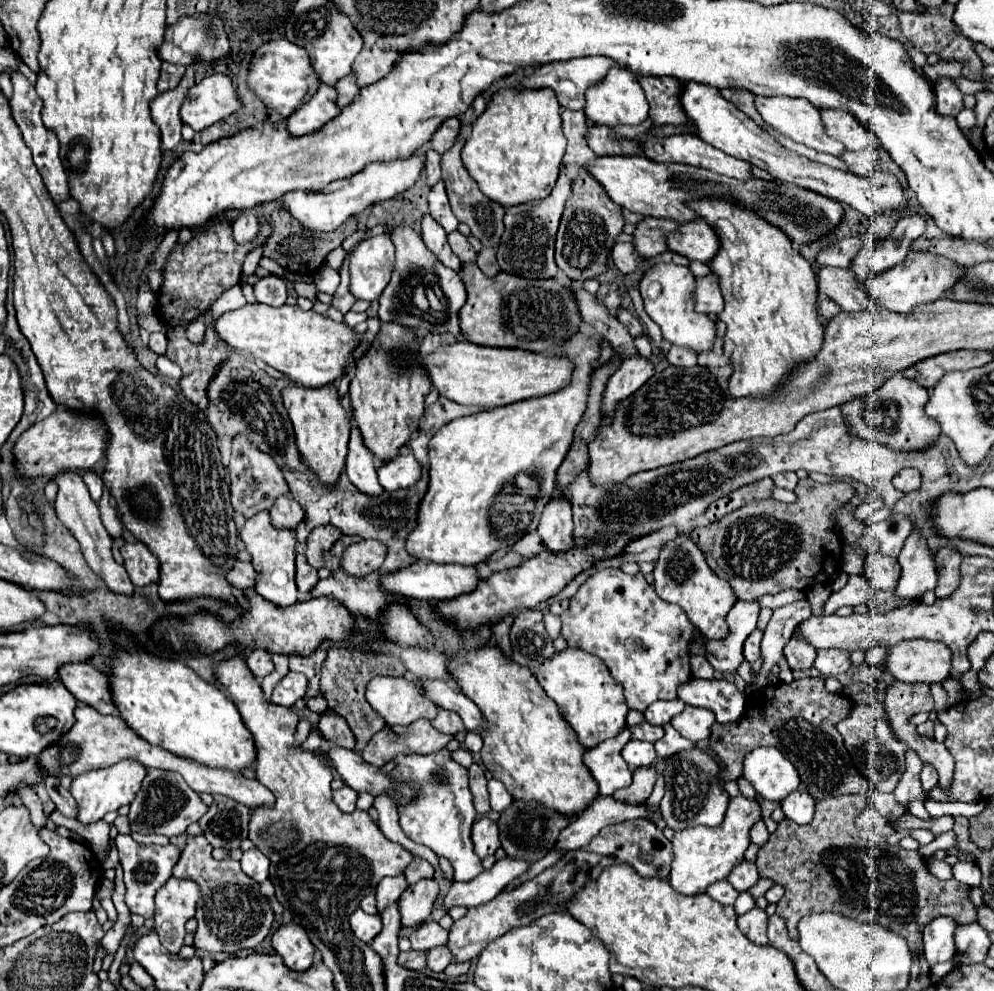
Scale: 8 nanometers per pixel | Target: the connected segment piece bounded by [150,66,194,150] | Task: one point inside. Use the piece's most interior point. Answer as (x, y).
(165, 109)

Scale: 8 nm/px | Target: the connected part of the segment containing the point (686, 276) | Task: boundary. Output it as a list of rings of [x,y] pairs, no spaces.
[[[652,264],[644,270],[644,276],[640,278],[638,290],[644,300],[646,314],[660,326],[662,336],[676,344],[676,346],[688,346],[696,350],[698,354],[702,350],[710,350],[712,342],[716,338],[714,322],[706,314],[698,314],[694,310],[694,288],[696,288],[696,276],[690,268],[680,268],[676,264]]]

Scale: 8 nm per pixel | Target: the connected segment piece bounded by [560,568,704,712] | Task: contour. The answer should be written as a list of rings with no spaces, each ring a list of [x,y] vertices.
[[[606,568],[606,570],[600,570],[600,572],[592,574],[592,576],[580,586],[580,590],[576,592],[576,596],[570,598],[570,606],[568,606],[568,610],[564,610],[564,612],[560,614],[560,618],[562,618],[562,632],[560,632],[560,636],[568,642],[568,646],[582,648],[582,650],[586,650],[586,652],[596,654],[598,658],[602,658],[602,660],[606,662],[606,666],[610,668],[610,672],[614,674],[614,678],[624,686],[624,696],[626,696],[626,702],[628,702],[630,710],[640,710],[640,712],[644,712],[644,710],[646,710],[652,702],[656,702],[656,700],[672,700],[672,698],[676,698],[676,688],[692,676],[692,674],[690,674],[690,658],[692,658],[690,646],[692,646],[692,642],[702,644],[702,640],[704,640],[702,634],[700,634],[700,630],[696,630],[696,628],[690,624],[690,620],[686,618],[684,610],[680,610],[680,608],[674,606],[674,604],[662,602],[662,600],[658,598],[658,594],[654,592],[654,586],[648,584],[642,574],[630,576],[630,574],[624,574],[624,572],[618,570],[618,568]]]

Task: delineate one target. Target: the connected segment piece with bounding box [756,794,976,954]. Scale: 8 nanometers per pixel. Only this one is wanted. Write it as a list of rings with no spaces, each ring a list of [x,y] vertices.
[[[846,794],[838,798],[826,798],[816,802],[814,820],[806,826],[798,826],[784,818],[776,832],[770,834],[768,842],[760,846],[756,866],[760,878],[768,878],[776,884],[782,884],[786,894],[780,900],[778,914],[786,920],[788,932],[792,938],[798,938],[796,924],[802,916],[822,910],[834,910],[840,914],[848,914],[850,918],[858,918],[862,922],[878,922],[888,926],[890,930],[902,934],[908,940],[908,946],[914,954],[922,954],[922,930],[924,926],[940,916],[954,918],[958,925],[970,924],[976,920],[976,906],[970,900],[970,886],[960,884],[958,880],[940,882],[936,880],[924,862],[924,858],[916,850],[902,848],[886,848],[884,838],[874,832],[856,832],[854,818],[862,814],[864,802],[860,794]]]

